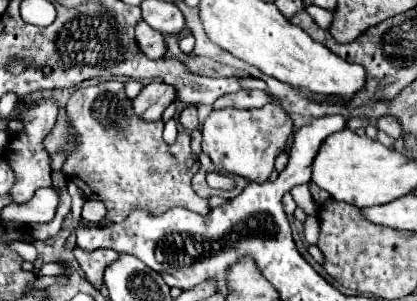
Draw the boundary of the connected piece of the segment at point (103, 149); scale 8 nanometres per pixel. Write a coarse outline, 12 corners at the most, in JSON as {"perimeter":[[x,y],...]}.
{"perimeter":[[122,82],[78,88],[62,172],[106,220],[174,206],[192,190],[190,134],[140,122]]}

